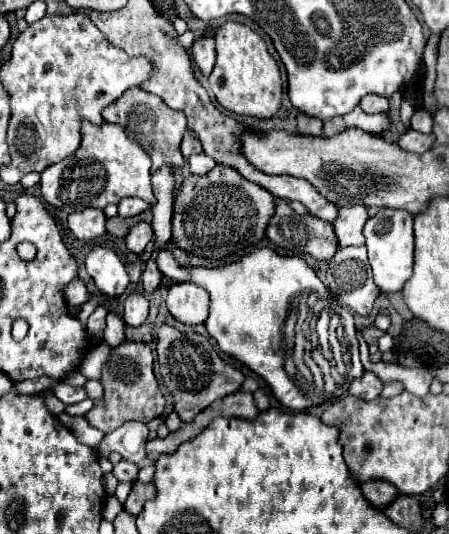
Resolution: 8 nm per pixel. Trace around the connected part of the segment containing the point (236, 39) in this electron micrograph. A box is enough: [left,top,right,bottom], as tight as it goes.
[208,21,282,119]

